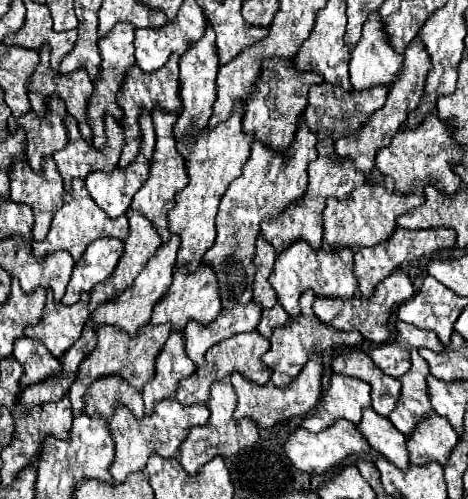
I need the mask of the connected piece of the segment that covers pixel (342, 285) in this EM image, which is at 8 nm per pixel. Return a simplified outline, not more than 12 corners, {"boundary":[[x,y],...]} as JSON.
{"boundary":[[348,246],[278,252],[270,284],[290,316],[312,288],[352,298],[358,282]]}

